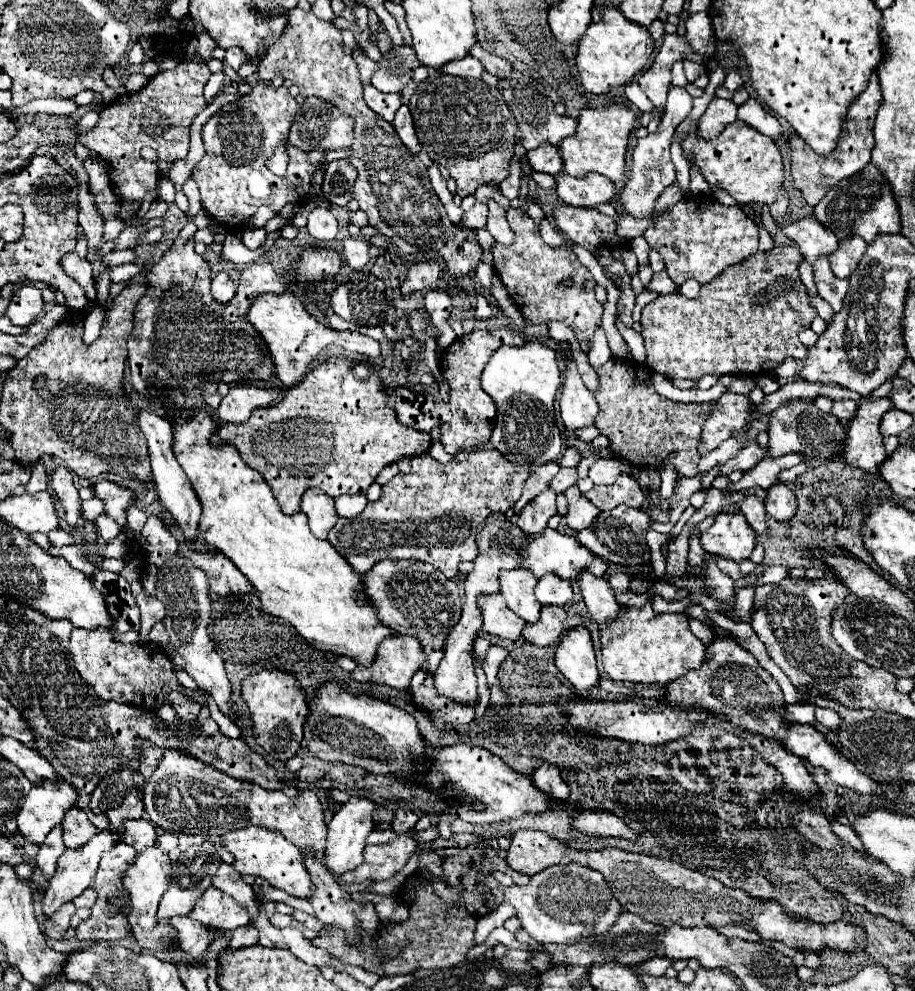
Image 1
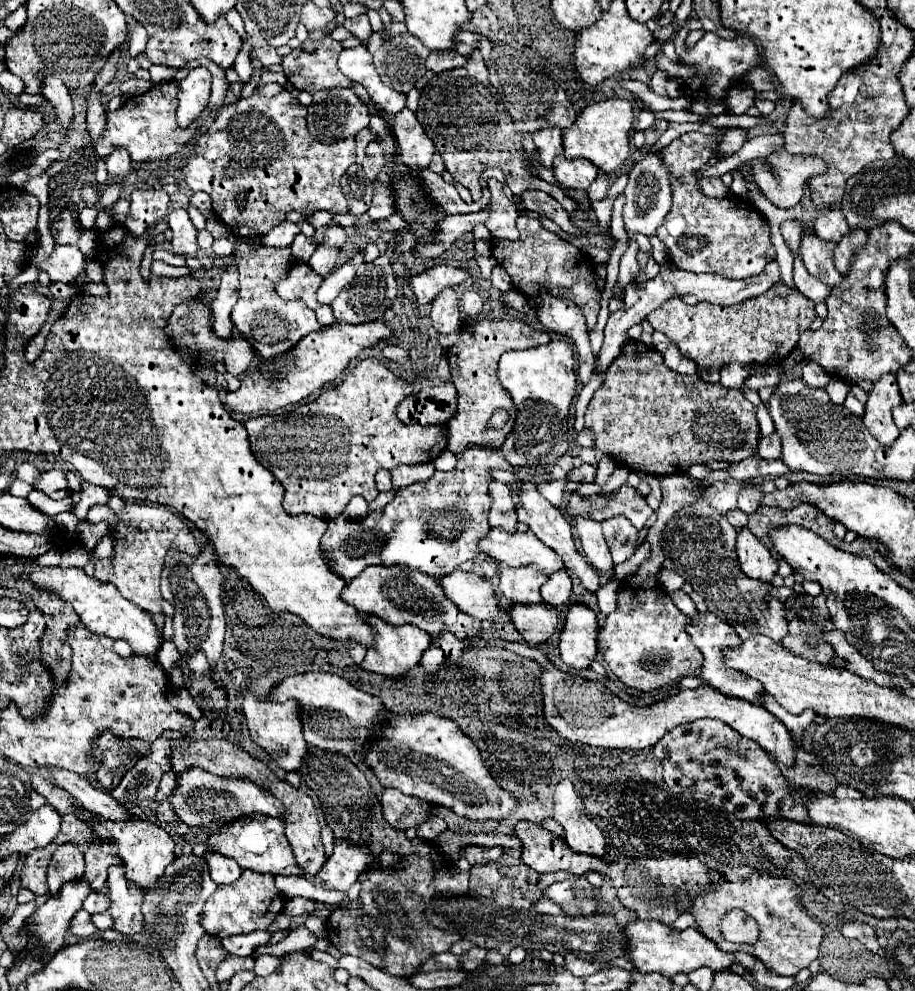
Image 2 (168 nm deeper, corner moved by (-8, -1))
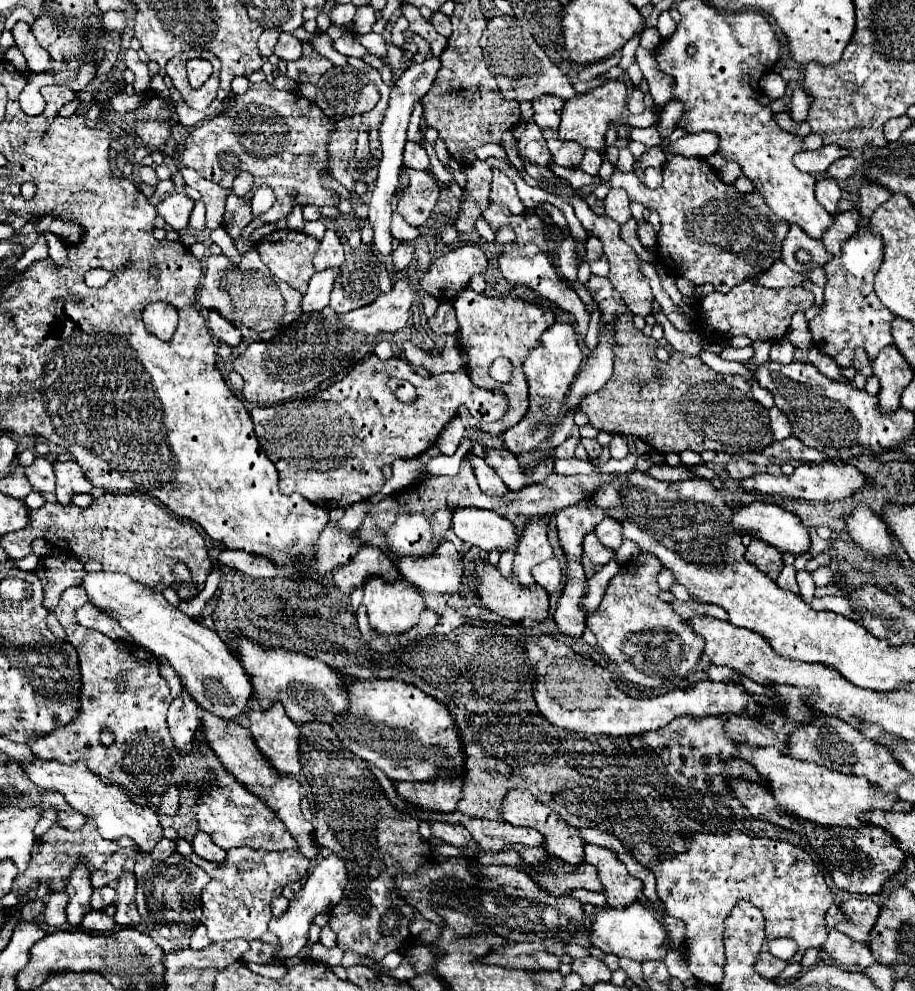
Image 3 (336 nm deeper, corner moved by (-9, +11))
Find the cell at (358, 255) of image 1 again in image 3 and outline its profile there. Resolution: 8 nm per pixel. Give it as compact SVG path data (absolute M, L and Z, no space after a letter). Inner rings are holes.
M321 271L315 273L309 281L309 289L301 299L301 311L311 313L311 311L321 311L323 307L329 305L329 293L331 293L331 281L335 281L335 275L339 271Z

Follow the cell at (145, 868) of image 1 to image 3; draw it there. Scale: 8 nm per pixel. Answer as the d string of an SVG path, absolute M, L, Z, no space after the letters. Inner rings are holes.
M33 755L31 763L23 761L21 763L23 771L27 773L27 777L41 789L47 791L59 791L65 795L65 801L79 813L87 815L89 819L93 819L99 827L99 833L105 839L115 839L115 835L129 835L137 845L139 851L143 855L147 855L157 841L161 839L161 831L163 827L159 825L159 819L155 815L153 809L149 807L139 807L135 803L131 803L125 795L125 791L121 791L117 785L109 785L105 779L101 779L99 775L95 775L83 761L75 761L73 765L65 765L59 763L55 759L41 759L37 755Z

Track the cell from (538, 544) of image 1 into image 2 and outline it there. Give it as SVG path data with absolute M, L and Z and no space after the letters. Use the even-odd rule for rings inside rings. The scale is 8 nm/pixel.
M496 527L478 545L482 553L508 567L536 565L538 571L544 575L552 575L562 567L562 559L558 557L558 553L546 547L536 535L532 535L532 531L510 535L504 533L504 529Z

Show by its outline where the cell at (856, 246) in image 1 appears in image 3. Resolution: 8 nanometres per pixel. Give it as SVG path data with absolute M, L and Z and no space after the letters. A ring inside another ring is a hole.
M851 209L851 211L845 211L845 213L839 213L835 217L835 223L825 229L823 233L823 245L829 253L837 255L841 251L841 243L847 241L859 227L859 211L857 209Z

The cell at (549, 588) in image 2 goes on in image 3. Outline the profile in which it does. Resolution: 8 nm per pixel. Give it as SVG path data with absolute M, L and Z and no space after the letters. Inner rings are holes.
M549 559L545 563L539 563L531 569L531 575L535 579L537 585L541 585L545 591L555 593L561 589L561 581L563 581L563 573L561 573L561 565L557 559Z

